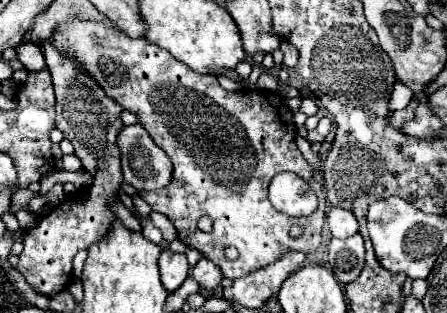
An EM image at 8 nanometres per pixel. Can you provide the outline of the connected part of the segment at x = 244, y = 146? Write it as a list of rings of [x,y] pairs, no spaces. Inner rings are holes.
[[[72,17],[64,25],[60,25],[54,31],[54,43],[58,49],[66,49],[80,67],[86,67],[86,71],[104,87],[106,95],[118,101],[124,109],[138,115],[140,125],[150,133],[154,143],[164,149],[172,163],[172,183],[166,189],[142,193],[142,199],[158,213],[164,213],[170,217],[178,231],[178,239],[184,245],[190,245],[204,253],[210,261],[214,261],[224,277],[238,279],[244,275],[250,275],[274,261],[278,261],[282,255],[290,251],[304,251],[312,253],[320,247],[320,231],[324,225],[326,215],[326,193],[322,183],[314,181],[312,167],[302,157],[302,153],[296,147],[296,125],[294,115],[288,109],[286,101],[270,91],[226,91],[220,87],[216,75],[200,75],[194,73],[190,67],[174,59],[168,51],[160,49],[158,45],[146,41],[146,39],[128,39],[128,35],[122,35],[118,29],[108,29],[104,23],[96,21],[82,21],[78,17]],[[280,171],[296,171],[318,195],[318,209],[314,211],[314,217],[290,217],[280,211],[276,211],[268,201],[268,183],[270,179]],[[202,215],[212,217],[214,231],[202,233],[198,229],[198,219]],[[292,223],[298,223],[300,227],[308,229],[308,237],[292,239],[288,235],[288,229]],[[226,245],[234,245],[240,253],[236,261],[228,261],[222,255],[222,249]]]

